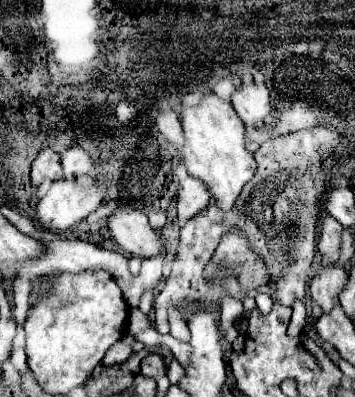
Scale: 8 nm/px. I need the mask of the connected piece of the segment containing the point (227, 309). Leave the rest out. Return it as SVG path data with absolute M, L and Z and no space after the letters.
M224 294L224 296L222 296L222 306L220 306L220 326L222 326L222 330L226 332L226 328L232 326L232 322L234 322L242 312L244 312L242 302L236 300L236 298L232 298L230 294Z

